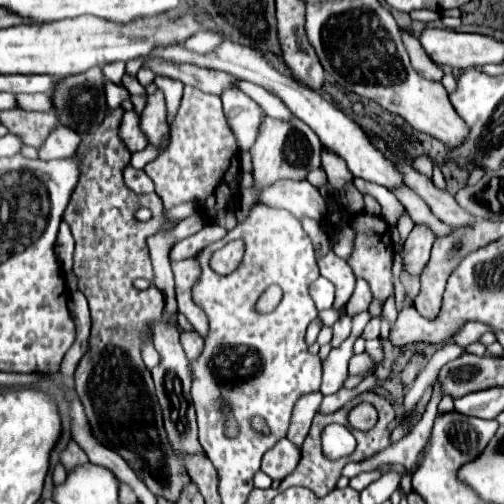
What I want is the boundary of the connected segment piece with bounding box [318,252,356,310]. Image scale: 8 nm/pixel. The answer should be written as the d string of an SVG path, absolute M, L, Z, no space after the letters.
M328 252L324 258L320 258L318 266L320 266L320 274L336 286L336 300L332 306L336 310L344 308L346 302L350 300L350 296L354 292L354 284L356 284L352 268L346 264L346 260L338 258L334 252Z

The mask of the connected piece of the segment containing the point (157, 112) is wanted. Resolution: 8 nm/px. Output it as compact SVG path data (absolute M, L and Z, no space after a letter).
M156 90L148 96L148 108L142 112L142 130L148 134L150 144L158 144L160 138L168 132L166 126L166 104L162 90Z

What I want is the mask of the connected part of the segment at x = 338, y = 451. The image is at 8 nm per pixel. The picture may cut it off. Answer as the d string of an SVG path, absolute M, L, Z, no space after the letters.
M330 424L322 430L322 452L330 460L338 460L340 456L348 456L356 446L356 440L346 426Z

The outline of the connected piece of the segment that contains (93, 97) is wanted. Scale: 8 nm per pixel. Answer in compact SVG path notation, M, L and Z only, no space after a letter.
M92 68L80 76L66 76L56 82L56 92L52 94L52 106L60 114L60 124L72 128L78 134L86 134L90 124L100 124L106 116L108 104L104 96L104 76L102 68Z

